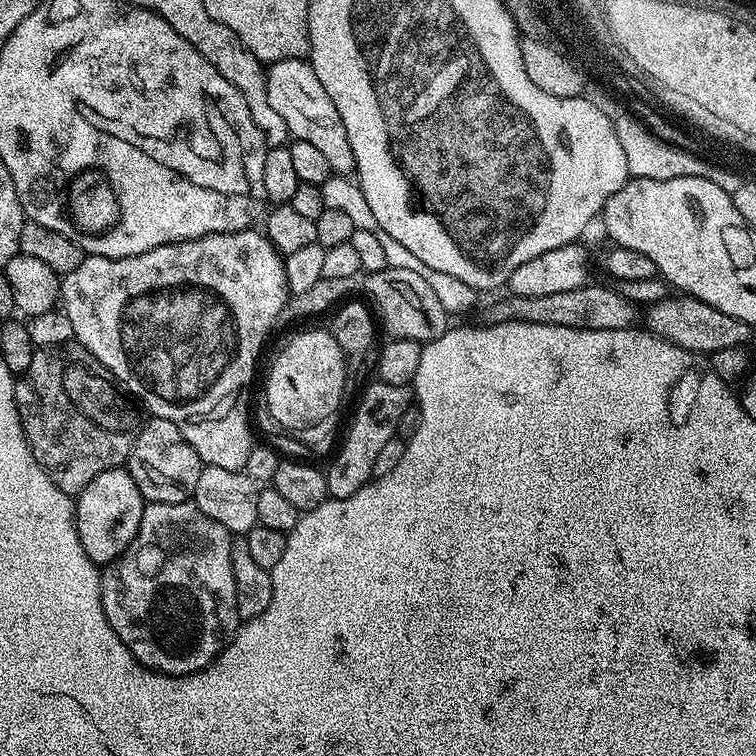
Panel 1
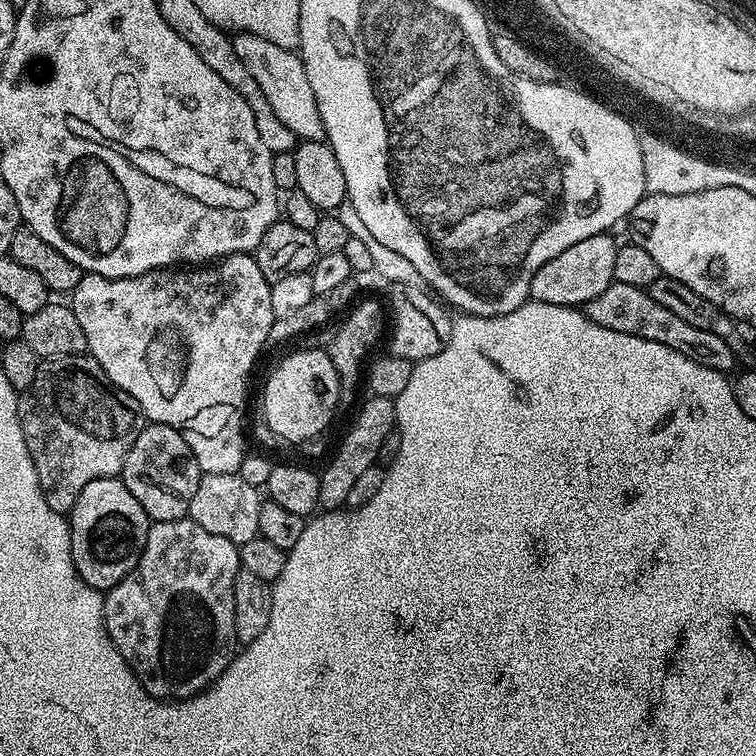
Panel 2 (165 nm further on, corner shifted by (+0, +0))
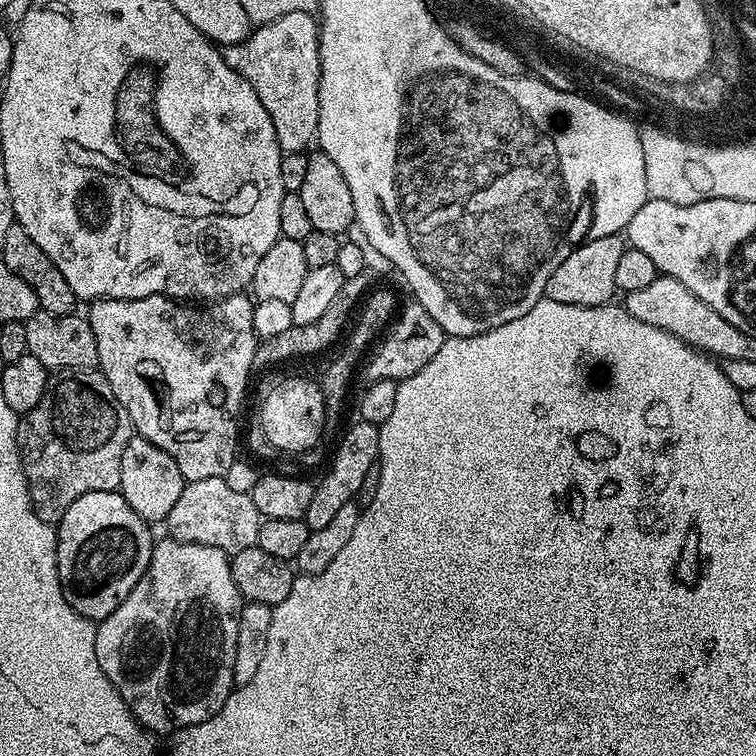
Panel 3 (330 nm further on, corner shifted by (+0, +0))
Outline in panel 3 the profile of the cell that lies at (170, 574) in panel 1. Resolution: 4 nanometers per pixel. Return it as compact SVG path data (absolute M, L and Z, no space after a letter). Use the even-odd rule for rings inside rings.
M171 538L163 539L157 539L153 543L146 574L142 574L138 586L134 586L134 590L126 594L126 602L122 602L122 606L118 606L114 614L110 614L96 624L94 654L98 654L98 666L102 666L102 674L110 678L114 690L122 694L126 706L145 730L153 734L159 734L159 732L175 734L181 728L189 728L198 722L206 722L211 716L218 714L226 698L234 690L234 650L238 650L238 618L242 607L242 597L238 586L234 586L234 574L229 553L218 550L214 546L202 546L194 542L182 542Z

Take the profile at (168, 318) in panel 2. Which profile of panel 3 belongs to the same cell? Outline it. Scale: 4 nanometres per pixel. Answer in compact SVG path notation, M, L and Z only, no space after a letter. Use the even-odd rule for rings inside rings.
M248 294L228 296L224 300L217 300L207 306L193 306L188 302L173 300L170 296L147 296L133 300L93 300L87 305L86 319L90 330L94 330L94 342L98 342L98 358L96 363L99 371L103 372L106 382L114 390L118 402L126 406L126 414L130 414L135 435L144 436L154 446L166 450L174 462L178 462L178 470L182 470L185 481L201 480L202 478L218 478L225 476L227 470L238 458L236 452L236 419L240 416L240 407L244 404L244 391L248 388L248 375L254 372L252 363L258 337L254 330L254 310L256 304Z

